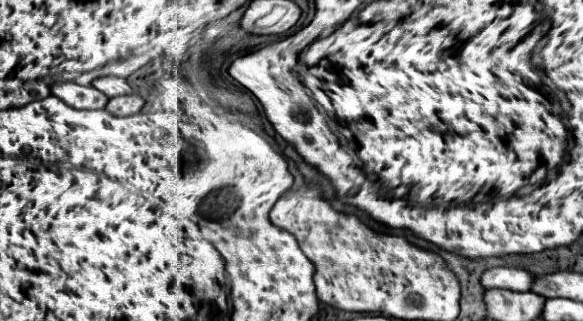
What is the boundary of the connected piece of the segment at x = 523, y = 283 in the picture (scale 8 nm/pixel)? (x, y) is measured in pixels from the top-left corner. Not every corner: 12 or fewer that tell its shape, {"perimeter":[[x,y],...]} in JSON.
{"perimeter":[[512,266],[490,268],[480,278],[486,290],[528,292],[536,276]]}

